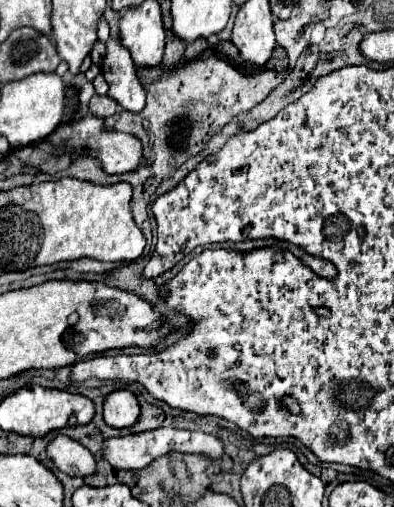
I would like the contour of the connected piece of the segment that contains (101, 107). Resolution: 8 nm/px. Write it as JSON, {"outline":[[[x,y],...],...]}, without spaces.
{"outline":[[[93,95],[87,109],[89,109],[91,115],[95,115],[95,117],[99,117],[99,119],[107,119],[107,117],[119,113],[117,101],[111,99],[111,97],[107,97],[107,95],[103,95],[103,97],[101,97],[101,95]]]}

